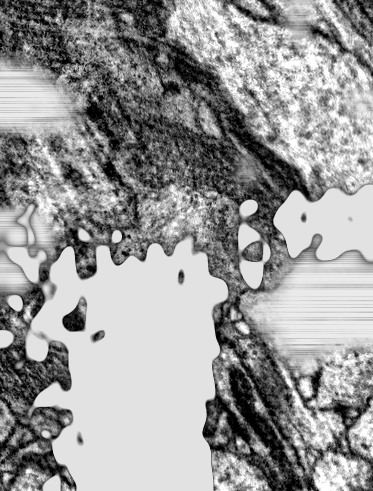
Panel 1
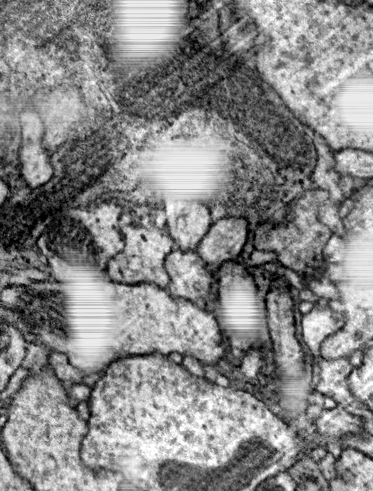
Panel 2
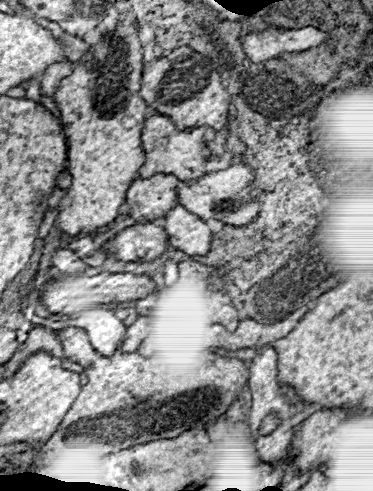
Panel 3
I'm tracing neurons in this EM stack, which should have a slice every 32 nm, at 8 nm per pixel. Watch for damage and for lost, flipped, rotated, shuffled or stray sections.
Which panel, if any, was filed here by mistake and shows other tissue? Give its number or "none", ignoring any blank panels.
none

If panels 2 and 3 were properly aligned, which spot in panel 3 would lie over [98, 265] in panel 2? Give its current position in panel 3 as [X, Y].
[159, 105]

